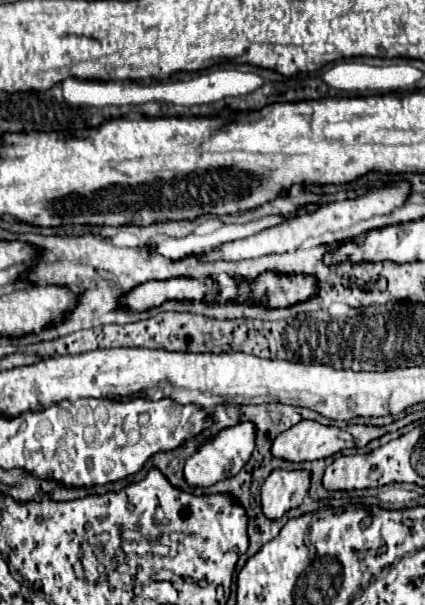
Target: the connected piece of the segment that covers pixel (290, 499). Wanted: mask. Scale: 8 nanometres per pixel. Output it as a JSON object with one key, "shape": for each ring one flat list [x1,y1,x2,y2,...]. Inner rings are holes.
{"shape":[[275,470,261,486,261,510,265,518,279,520,287,510,297,508,309,490,309,474,305,470]]}

